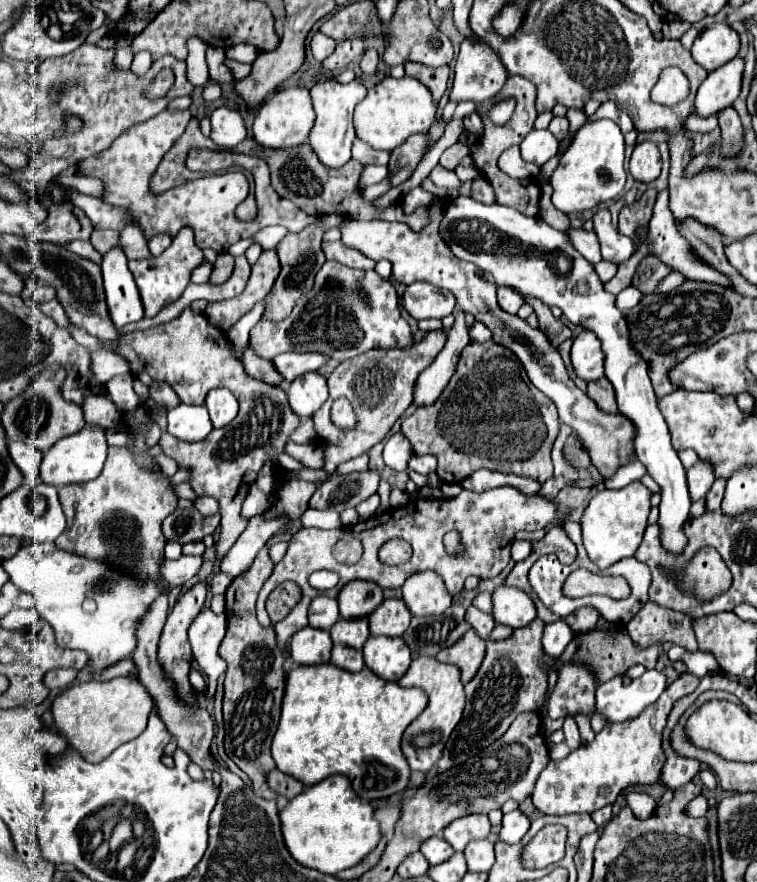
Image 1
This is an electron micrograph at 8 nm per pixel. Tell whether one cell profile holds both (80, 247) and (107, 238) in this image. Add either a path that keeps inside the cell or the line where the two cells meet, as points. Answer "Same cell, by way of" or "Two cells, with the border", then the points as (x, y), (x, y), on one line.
Two cells, with the border (89, 240), (92, 243), (92, 246), (94, 246), (94, 248), (103, 255)

